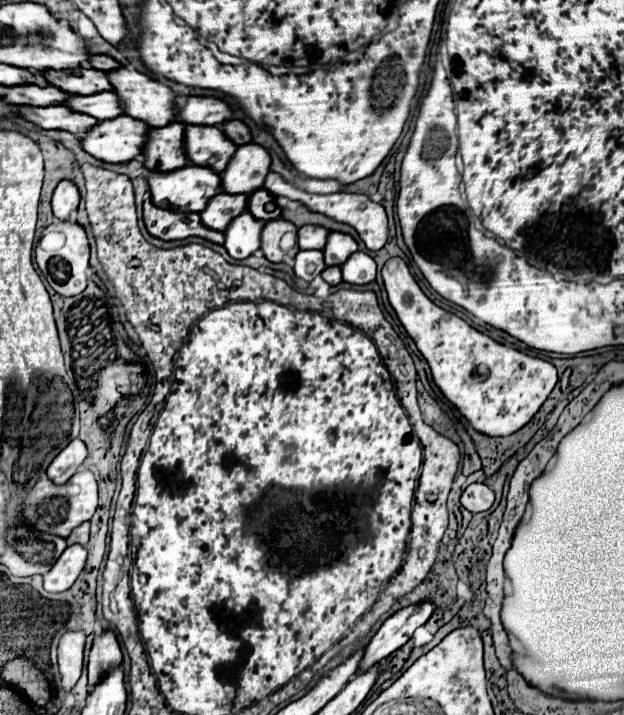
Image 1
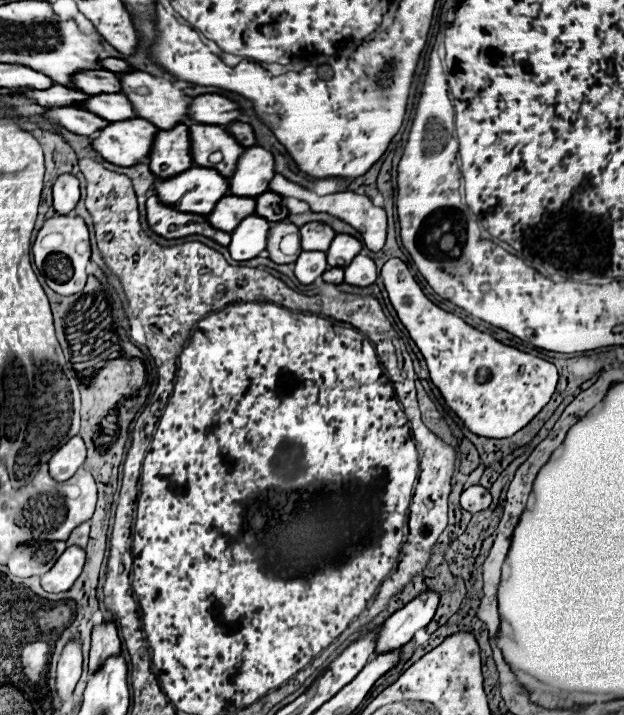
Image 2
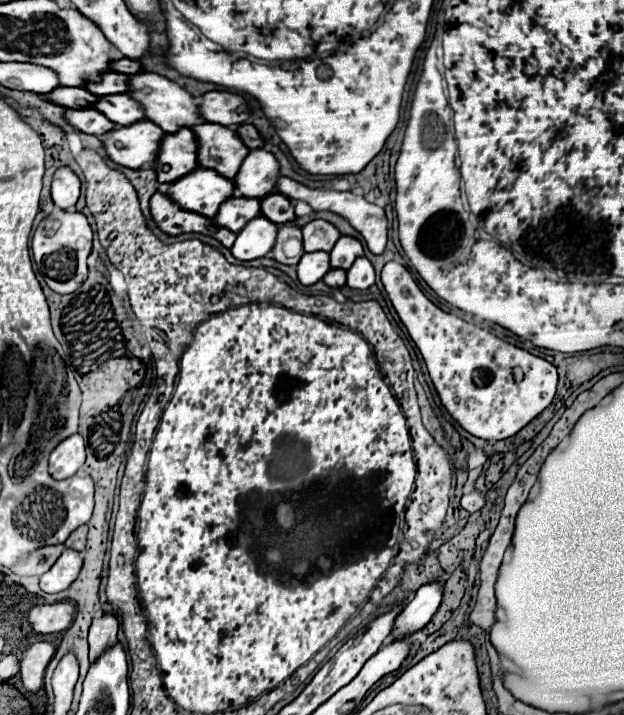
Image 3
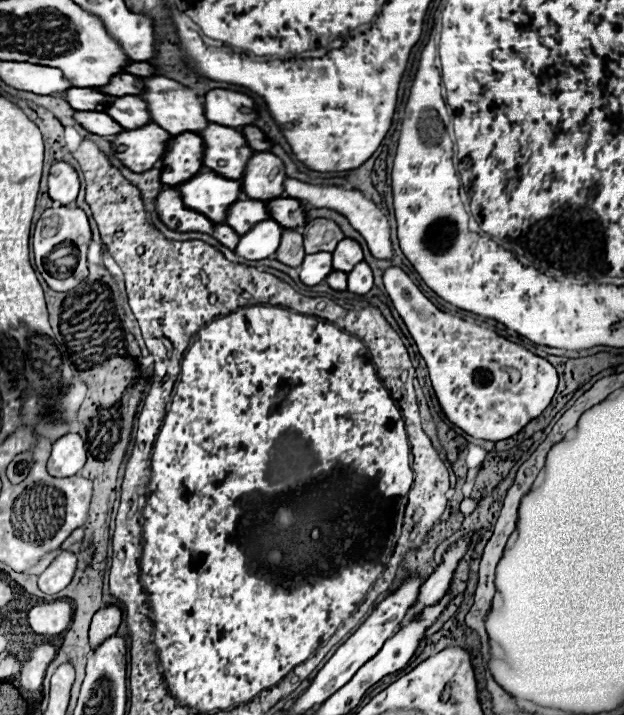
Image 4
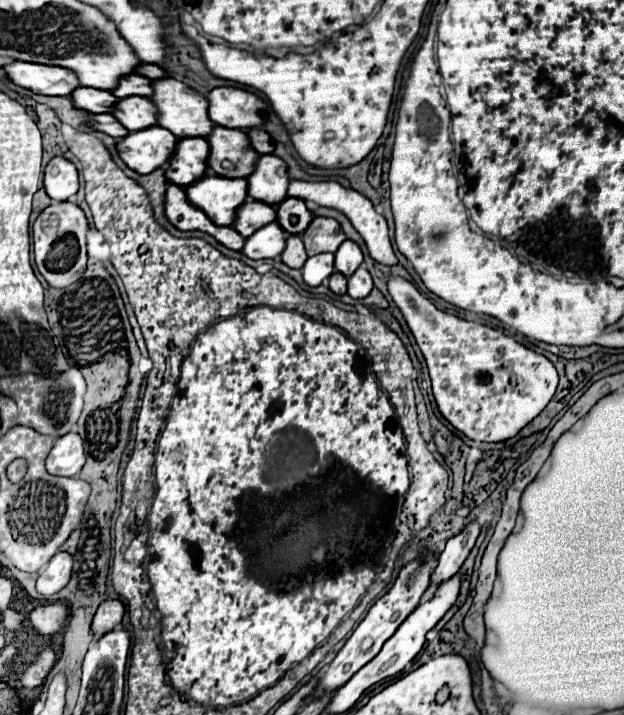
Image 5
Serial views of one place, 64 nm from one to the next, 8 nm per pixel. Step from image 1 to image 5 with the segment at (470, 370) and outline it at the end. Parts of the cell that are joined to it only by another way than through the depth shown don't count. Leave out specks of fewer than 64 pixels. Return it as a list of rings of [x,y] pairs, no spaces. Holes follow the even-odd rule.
[[[390,276],[388,292],[390,292],[394,304],[400,308],[410,332],[414,334],[422,356],[426,358],[436,404],[438,404],[442,416],[456,430],[460,430],[462,434],[466,434],[468,438],[478,440],[478,442],[502,442],[502,440],[516,436],[528,422],[532,422],[548,406],[548,402],[552,400],[556,386],[558,386],[556,368],[552,366],[552,362],[548,358],[528,350],[526,346],[518,344],[510,336],[500,334],[498,330],[492,330],[492,328],[476,324],[476,322],[466,322],[462,318],[456,318],[452,314],[438,310],[428,298],[424,298],[402,276]]]

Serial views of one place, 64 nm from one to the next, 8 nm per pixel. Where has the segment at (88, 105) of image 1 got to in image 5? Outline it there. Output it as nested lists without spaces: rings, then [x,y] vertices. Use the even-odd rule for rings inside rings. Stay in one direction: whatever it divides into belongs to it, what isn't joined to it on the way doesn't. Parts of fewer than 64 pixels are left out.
[[[128,96],[114,106],[112,116],[116,116],[116,120],[120,120],[120,124],[124,124],[124,128],[128,128],[130,132],[150,128],[152,124],[156,124],[156,106],[148,98]]]

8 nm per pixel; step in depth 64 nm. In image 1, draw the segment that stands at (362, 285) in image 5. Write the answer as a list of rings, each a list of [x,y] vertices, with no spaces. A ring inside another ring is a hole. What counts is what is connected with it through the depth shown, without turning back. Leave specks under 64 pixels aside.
[[[354,252],[342,266],[342,280],[348,284],[368,284],[376,278],[376,262],[364,254]]]

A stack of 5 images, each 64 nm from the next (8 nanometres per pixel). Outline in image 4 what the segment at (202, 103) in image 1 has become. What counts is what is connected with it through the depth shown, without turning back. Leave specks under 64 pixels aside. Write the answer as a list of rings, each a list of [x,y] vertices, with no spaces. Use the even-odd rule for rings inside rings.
[[[216,88],[204,96],[204,114],[208,122],[240,128],[256,120],[254,100],[246,94]]]

